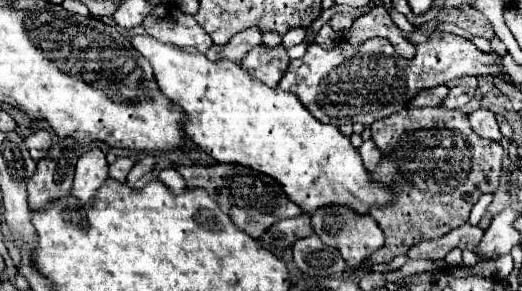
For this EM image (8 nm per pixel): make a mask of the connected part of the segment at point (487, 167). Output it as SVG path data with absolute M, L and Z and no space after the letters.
M409 105L403 111L379 119L371 125L373 141L381 151L379 167L371 175L375 183L387 187L393 193L393 201L385 207L369 209L369 215L377 221L385 235L385 245L367 259L369 263L391 263L393 257L407 253L413 245L421 241L441 239L455 227L467 223L469 213L481 195L497 191L503 163L503 147L497 141L487 141L475 135L467 117L469 115L459 109Z

